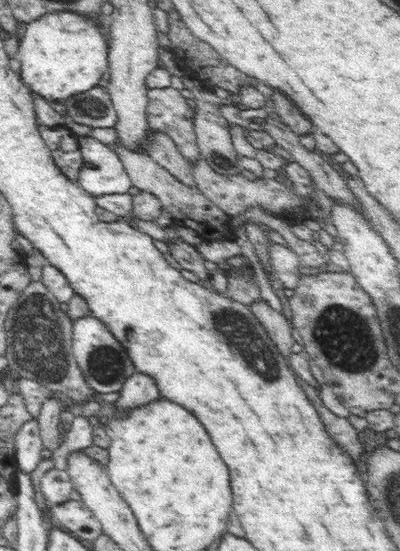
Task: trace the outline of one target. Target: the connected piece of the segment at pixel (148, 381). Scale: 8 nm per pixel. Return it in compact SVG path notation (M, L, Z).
M142 373L128 377L119 394L119 398L114 402L118 417L123 417L128 409L162 398L154 378Z

